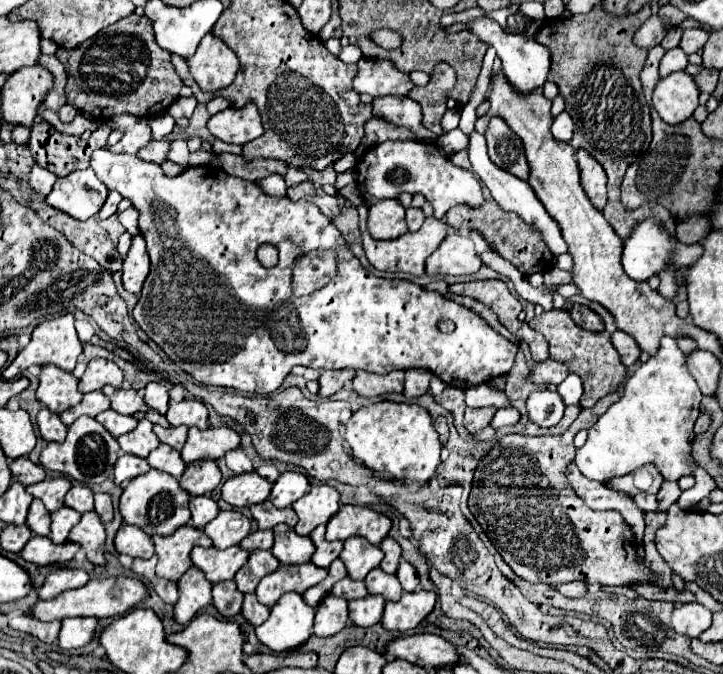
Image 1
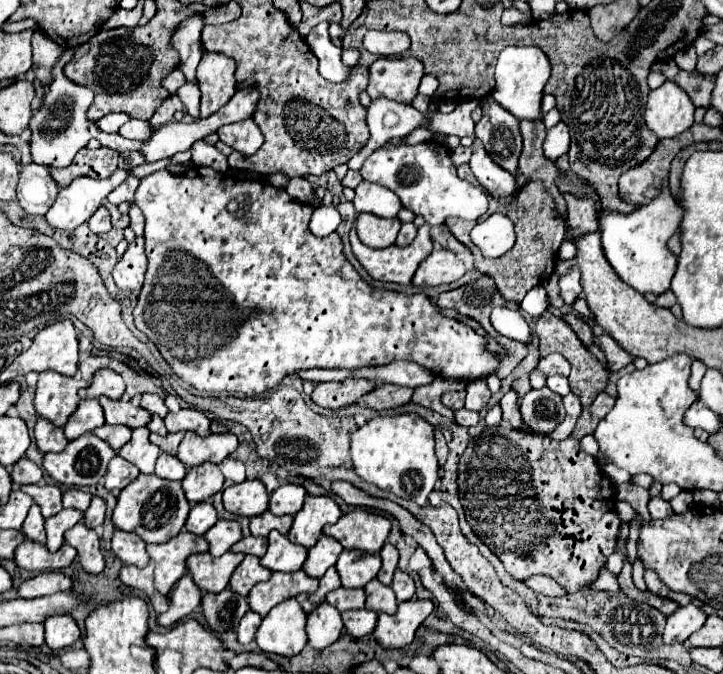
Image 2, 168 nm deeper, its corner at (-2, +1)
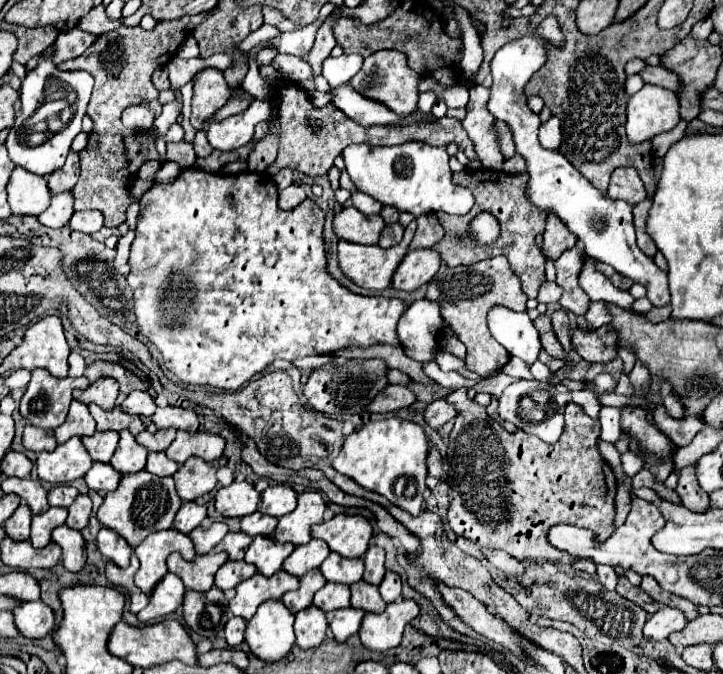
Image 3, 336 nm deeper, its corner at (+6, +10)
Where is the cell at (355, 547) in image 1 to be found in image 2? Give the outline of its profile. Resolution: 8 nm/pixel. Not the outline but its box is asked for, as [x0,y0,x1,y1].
[337,549,381,587]

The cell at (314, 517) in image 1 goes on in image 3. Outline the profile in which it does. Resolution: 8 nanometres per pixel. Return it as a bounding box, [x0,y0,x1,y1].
[273,492,325,546]

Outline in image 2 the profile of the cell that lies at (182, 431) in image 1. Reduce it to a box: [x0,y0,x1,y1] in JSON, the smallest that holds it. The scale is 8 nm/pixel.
[149,431,185,455]

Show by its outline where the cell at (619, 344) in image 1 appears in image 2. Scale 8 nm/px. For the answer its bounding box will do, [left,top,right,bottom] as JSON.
[597,335,635,371]

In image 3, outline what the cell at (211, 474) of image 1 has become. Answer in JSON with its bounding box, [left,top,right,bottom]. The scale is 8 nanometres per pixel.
[173,458,217,502]

